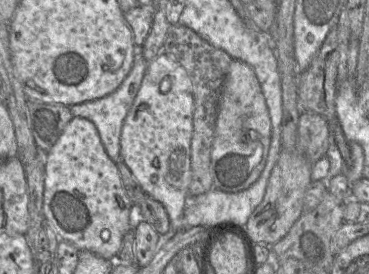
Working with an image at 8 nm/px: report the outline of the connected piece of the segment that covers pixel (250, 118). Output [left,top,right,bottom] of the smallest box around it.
[211,59,272,192]

